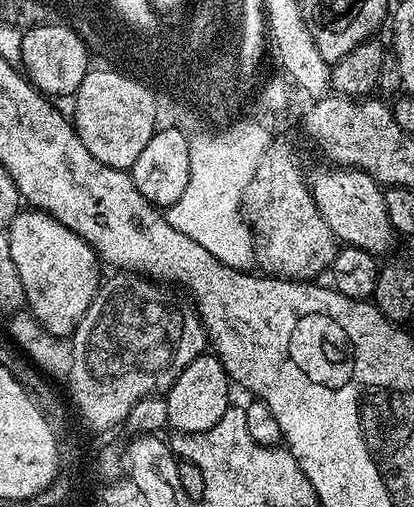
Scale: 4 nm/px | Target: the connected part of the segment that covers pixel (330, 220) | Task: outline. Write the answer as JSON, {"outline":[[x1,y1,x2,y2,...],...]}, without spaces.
{"outline":[[327,167,318,169,310,176,312,197,320,217,326,226,330,226,341,245,361,248,371,256,383,257,383,252,390,251,392,243,398,239,386,210,385,189,368,172,361,172,359,168]]}

